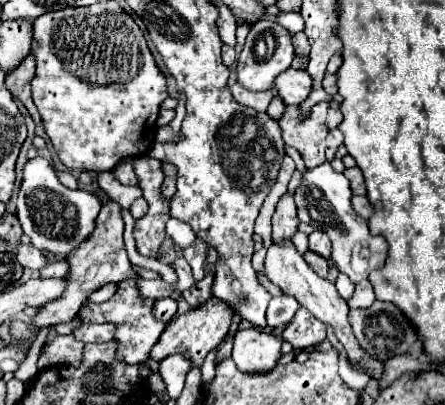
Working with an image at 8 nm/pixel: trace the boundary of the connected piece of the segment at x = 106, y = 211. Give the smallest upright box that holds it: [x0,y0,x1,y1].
[32,201,139,331]

